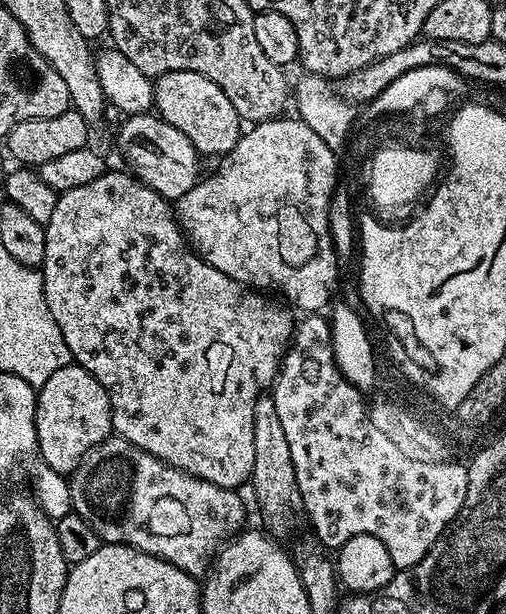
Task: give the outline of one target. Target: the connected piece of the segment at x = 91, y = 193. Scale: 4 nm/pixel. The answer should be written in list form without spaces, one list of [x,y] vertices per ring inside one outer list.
[[[110,169],[99,176],[99,180],[91,180],[91,184],[71,188],[58,197],[55,212],[51,220],[44,223],[44,227],[45,263],[39,269],[45,289],[45,303],[55,324],[59,324],[59,332],[63,332],[63,340],[67,340],[70,359],[91,372],[91,376],[95,376],[99,384],[103,384],[109,397],[109,407],[113,410],[116,437],[125,438],[131,444],[143,448],[143,452],[151,452],[151,456],[225,490],[237,490],[244,482],[246,485],[252,479],[255,468],[255,400],[262,392],[268,391],[277,379],[281,357],[285,355],[285,349],[293,339],[294,311],[280,301],[272,302],[268,293],[252,286],[244,286],[239,280],[219,272],[219,268],[207,264],[200,256],[191,252],[175,217],[174,207],[132,173],[120,174],[119,171]]]

